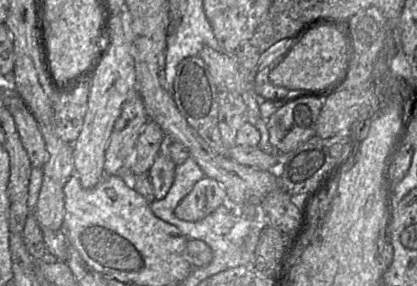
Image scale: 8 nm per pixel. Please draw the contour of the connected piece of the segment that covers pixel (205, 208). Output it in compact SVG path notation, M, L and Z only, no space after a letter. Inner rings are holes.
M204 175L177 205L174 213L185 221L198 221L221 206L227 198L225 188L217 180Z

